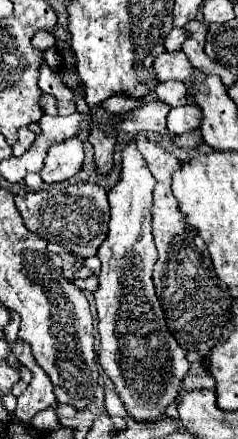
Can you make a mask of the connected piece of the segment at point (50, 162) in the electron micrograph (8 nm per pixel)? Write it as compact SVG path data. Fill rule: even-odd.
M69 138L53 150L49 150L45 158L45 166L41 170L41 178L45 184L55 184L73 178L83 164L83 144L79 138Z

